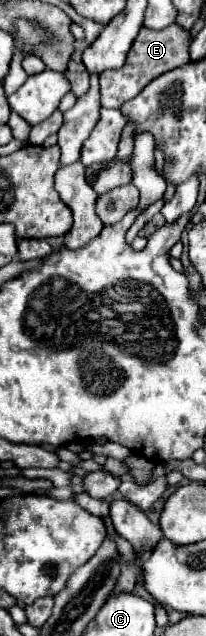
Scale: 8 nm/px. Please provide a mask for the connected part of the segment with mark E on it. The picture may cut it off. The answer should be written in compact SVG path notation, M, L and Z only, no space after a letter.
M172 24L164 30L148 30L142 28L140 34L136 36L126 62L118 70L106 70L100 74L100 96L102 96L102 106L104 108L120 108L124 102L136 98L144 86L148 86L154 78L160 74L174 70L182 64L188 64L188 46L190 46L190 36L186 30L180 26Z

